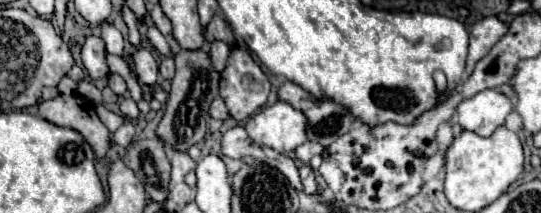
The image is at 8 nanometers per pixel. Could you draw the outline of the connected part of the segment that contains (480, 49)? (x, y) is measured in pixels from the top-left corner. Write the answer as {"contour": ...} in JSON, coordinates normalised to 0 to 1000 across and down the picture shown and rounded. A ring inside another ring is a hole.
{"contour":[[[902,75],[872,122],[869,141],[869,244],[861,291],[861,338],[869,347],[876,329],[876,300],[906,244],[906,225],[939,150],[935,113],[924,103],[917,75]]]}

